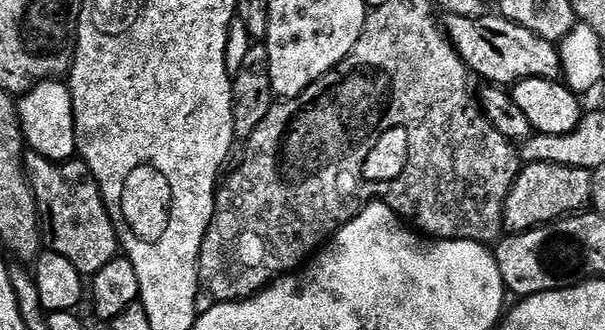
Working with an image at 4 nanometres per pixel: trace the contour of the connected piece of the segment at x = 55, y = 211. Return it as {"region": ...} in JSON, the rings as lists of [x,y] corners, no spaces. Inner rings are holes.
{"region":[[[28,150],[24,154],[24,169],[38,202],[40,233],[51,251],[74,262],[74,267],[86,278],[98,274],[106,262],[117,259],[120,240],[104,205],[100,184],[88,164],[79,158],[63,162],[47,160],[42,154]]]}

